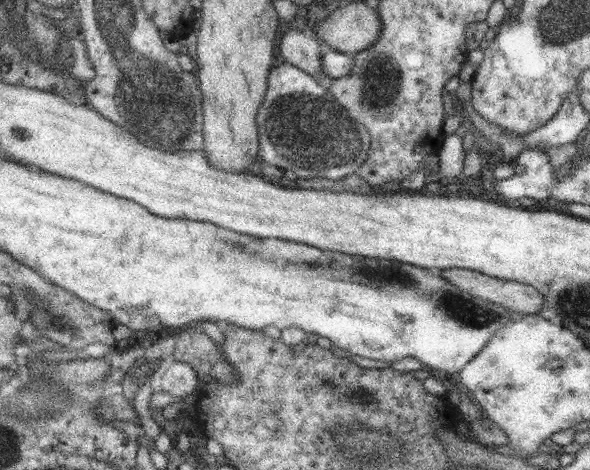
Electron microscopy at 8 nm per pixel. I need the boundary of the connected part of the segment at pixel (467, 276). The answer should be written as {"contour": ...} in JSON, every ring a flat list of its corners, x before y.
{"contour":[[440,269,439,276,471,296,504,306,510,311,519,311,523,315,538,312,544,301,537,289,528,284,493,278,474,270]]}

